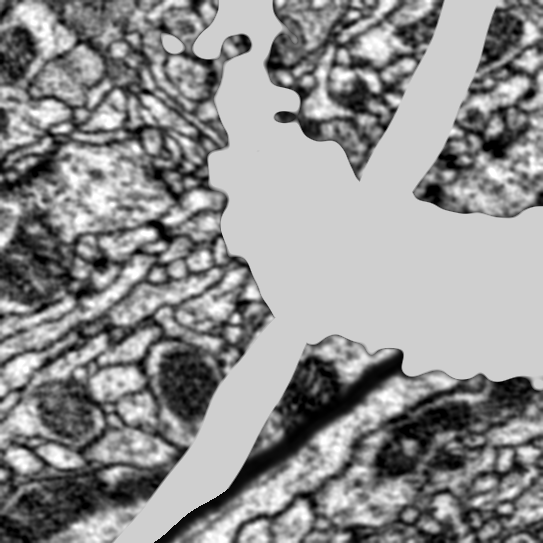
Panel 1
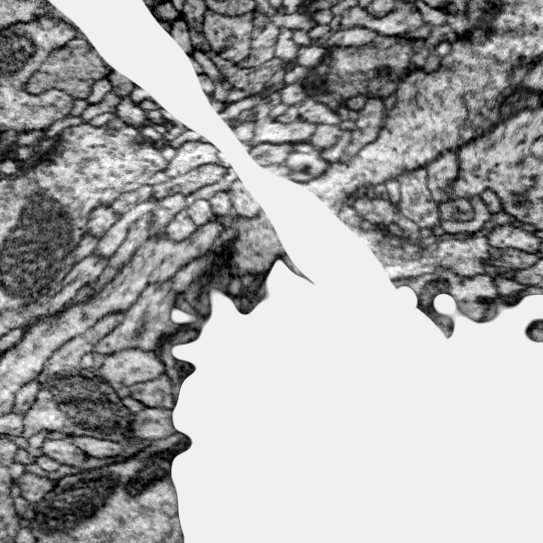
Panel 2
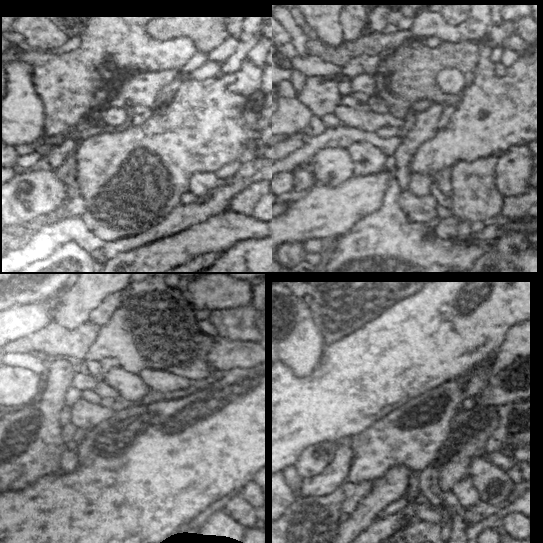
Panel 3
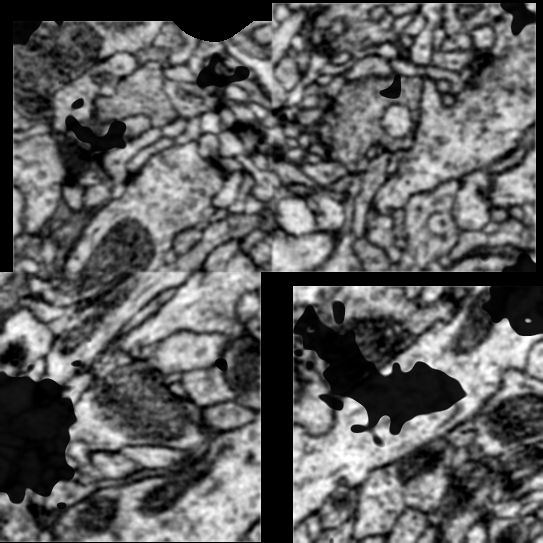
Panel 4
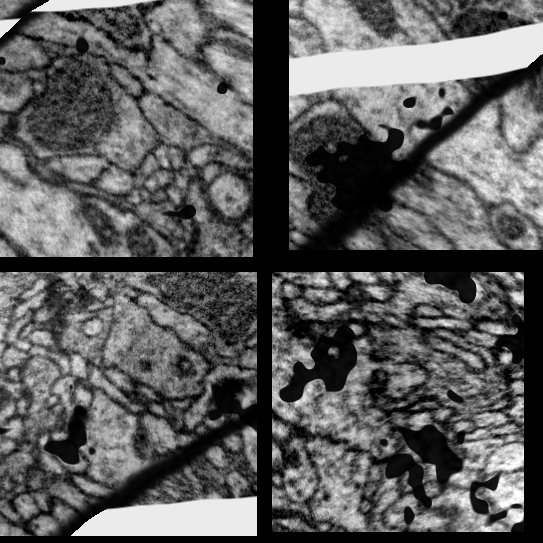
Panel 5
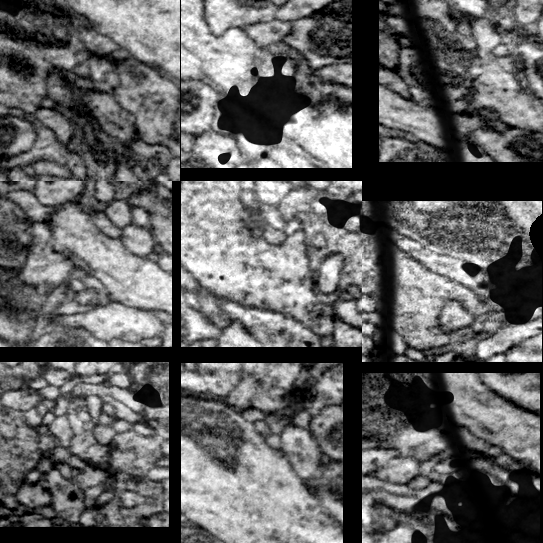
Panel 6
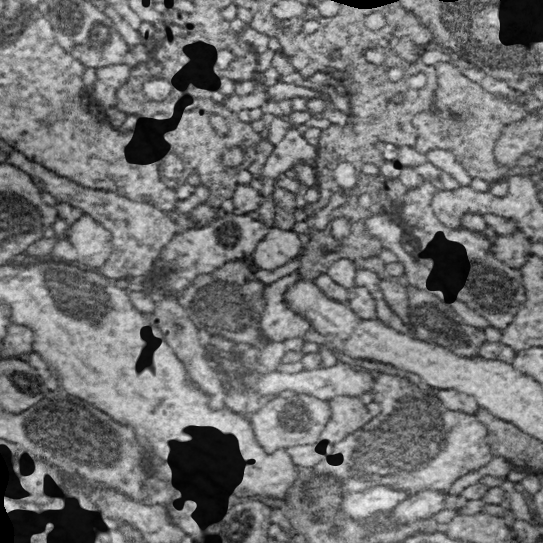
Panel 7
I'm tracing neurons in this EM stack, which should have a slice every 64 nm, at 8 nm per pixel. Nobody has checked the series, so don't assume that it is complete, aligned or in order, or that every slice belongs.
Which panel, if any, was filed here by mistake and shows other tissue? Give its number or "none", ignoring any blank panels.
none

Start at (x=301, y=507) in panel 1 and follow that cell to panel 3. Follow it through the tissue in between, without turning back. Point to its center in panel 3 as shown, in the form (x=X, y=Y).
(x=331, y=480)

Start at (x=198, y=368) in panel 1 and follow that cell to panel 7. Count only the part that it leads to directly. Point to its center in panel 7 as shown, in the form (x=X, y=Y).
(x=284, y=422)

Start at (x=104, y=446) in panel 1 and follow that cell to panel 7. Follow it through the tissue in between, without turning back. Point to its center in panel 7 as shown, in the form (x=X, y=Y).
(x=304, y=456)

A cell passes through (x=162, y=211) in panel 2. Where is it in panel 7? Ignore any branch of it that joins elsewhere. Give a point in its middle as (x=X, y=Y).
(x=395, y=295)

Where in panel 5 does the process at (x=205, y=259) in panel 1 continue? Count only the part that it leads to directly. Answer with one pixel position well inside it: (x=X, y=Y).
(x=24, y=505)

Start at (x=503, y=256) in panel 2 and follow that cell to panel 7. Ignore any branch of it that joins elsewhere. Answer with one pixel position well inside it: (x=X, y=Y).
(x=17, y=342)

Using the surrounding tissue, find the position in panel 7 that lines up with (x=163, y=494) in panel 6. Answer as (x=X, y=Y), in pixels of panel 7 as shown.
(x=372, y=191)

